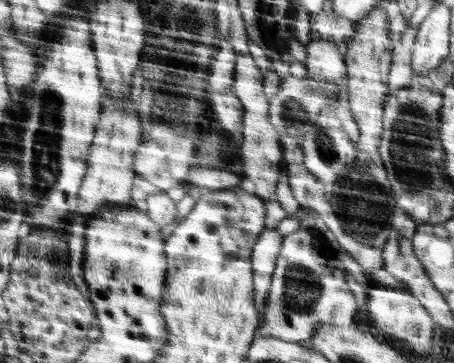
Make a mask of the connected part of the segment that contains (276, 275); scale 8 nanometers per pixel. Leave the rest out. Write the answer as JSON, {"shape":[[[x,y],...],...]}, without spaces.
{"shape":[[[299,229],[292,235],[285,236],[270,283],[270,292],[264,309],[265,319],[261,321],[256,336],[274,337],[289,343],[301,343],[308,341],[322,324],[341,327],[358,324],[355,296],[347,286],[344,269],[337,259],[338,254],[326,250],[323,240],[314,230]]]}

